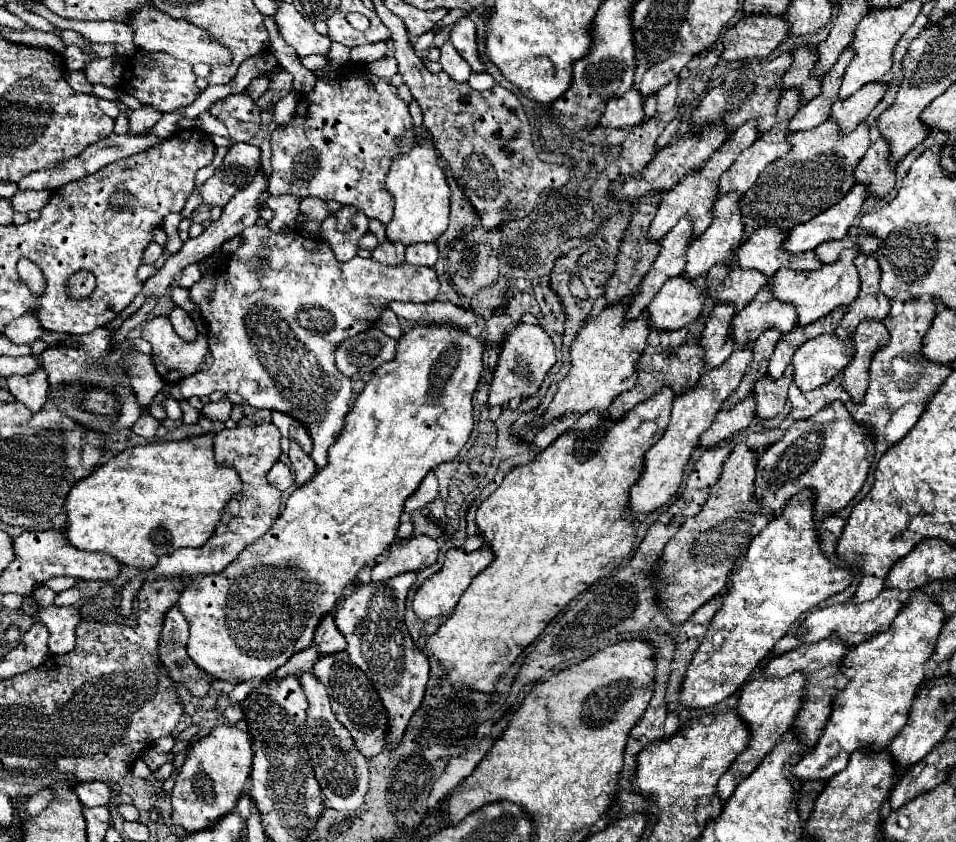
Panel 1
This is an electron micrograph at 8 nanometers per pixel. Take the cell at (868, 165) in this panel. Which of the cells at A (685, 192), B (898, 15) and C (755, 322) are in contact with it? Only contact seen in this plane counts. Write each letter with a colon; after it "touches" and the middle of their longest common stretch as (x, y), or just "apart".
A: apart
B: apart
C: apart

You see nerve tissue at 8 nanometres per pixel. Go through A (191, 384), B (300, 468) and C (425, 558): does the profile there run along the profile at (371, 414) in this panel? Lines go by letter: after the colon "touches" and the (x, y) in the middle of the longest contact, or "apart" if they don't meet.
A: touches (334, 440)
B: touches (308, 482)
C: touches (385, 555)

